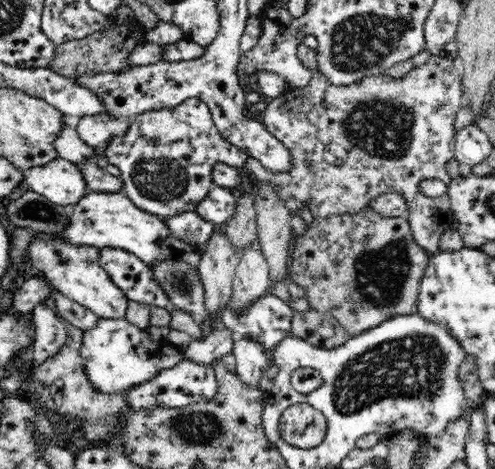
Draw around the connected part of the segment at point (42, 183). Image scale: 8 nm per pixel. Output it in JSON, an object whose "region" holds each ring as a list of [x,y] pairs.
{"region":[[[58,157],[42,167],[22,170],[22,174],[28,189],[56,205],[74,206],[88,192],[78,166],[64,158]]]}

